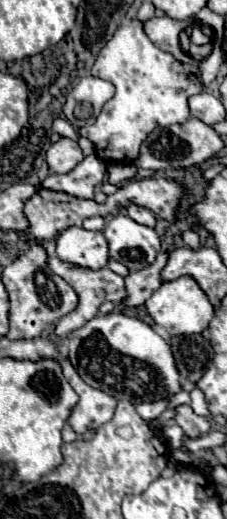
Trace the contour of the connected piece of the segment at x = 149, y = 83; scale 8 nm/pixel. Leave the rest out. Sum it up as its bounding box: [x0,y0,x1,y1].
[79,19,207,163]

